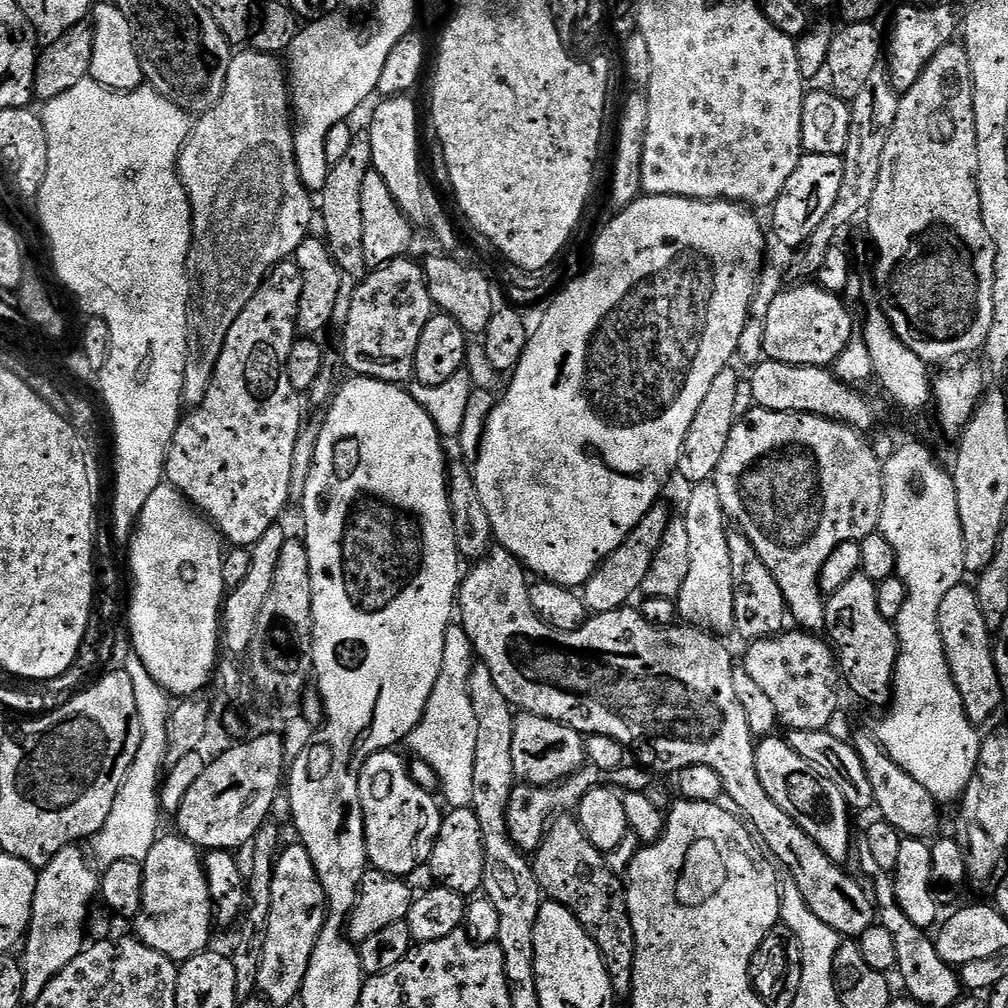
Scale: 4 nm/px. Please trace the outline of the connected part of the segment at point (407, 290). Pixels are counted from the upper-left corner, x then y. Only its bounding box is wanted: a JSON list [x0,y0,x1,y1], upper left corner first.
[343,258,434,385]

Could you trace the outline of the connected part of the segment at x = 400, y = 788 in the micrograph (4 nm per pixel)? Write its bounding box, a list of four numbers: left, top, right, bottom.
[360,750,442,878]

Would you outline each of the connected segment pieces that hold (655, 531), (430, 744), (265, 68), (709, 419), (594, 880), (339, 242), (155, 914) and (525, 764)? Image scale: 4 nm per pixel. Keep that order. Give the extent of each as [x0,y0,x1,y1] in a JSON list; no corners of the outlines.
[[582,502,674,613],[406,622,478,809],[180,51,314,406],[676,366,741,486],[534,814,636,997],[318,134,371,277],[135,834,214,962],[514,712,588,788]]

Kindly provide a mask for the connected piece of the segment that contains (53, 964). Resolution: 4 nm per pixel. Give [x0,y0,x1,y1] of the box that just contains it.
[22,846,98,1006]

